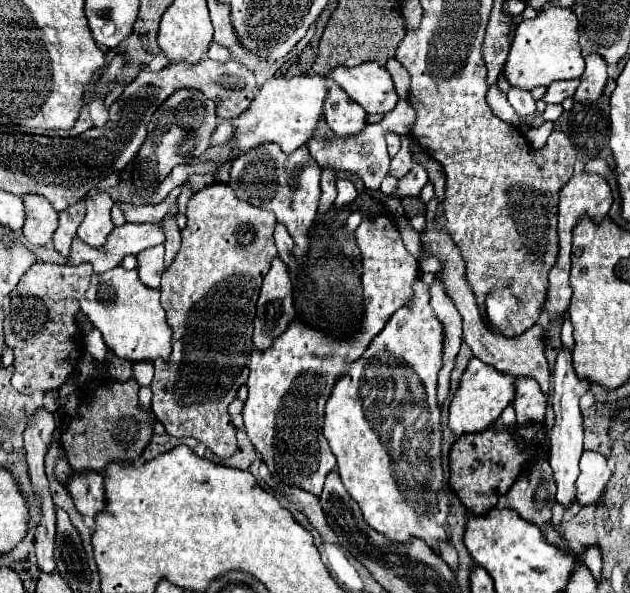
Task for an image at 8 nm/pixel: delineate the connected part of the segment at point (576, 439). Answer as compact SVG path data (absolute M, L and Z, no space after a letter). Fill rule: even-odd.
M560 350L558 360L556 360L556 368L554 368L554 396L552 396L552 408L556 414L556 424L550 430L550 466L554 472L554 480L558 486L556 492L556 500L558 504L562 504L564 508L568 508L572 502L576 502L574 498L574 488L576 488L576 478L580 474L578 462L582 456L582 414L580 414L580 396L584 392L588 392L590 384L586 384L584 380L580 380L572 368L572 354L568 350Z

